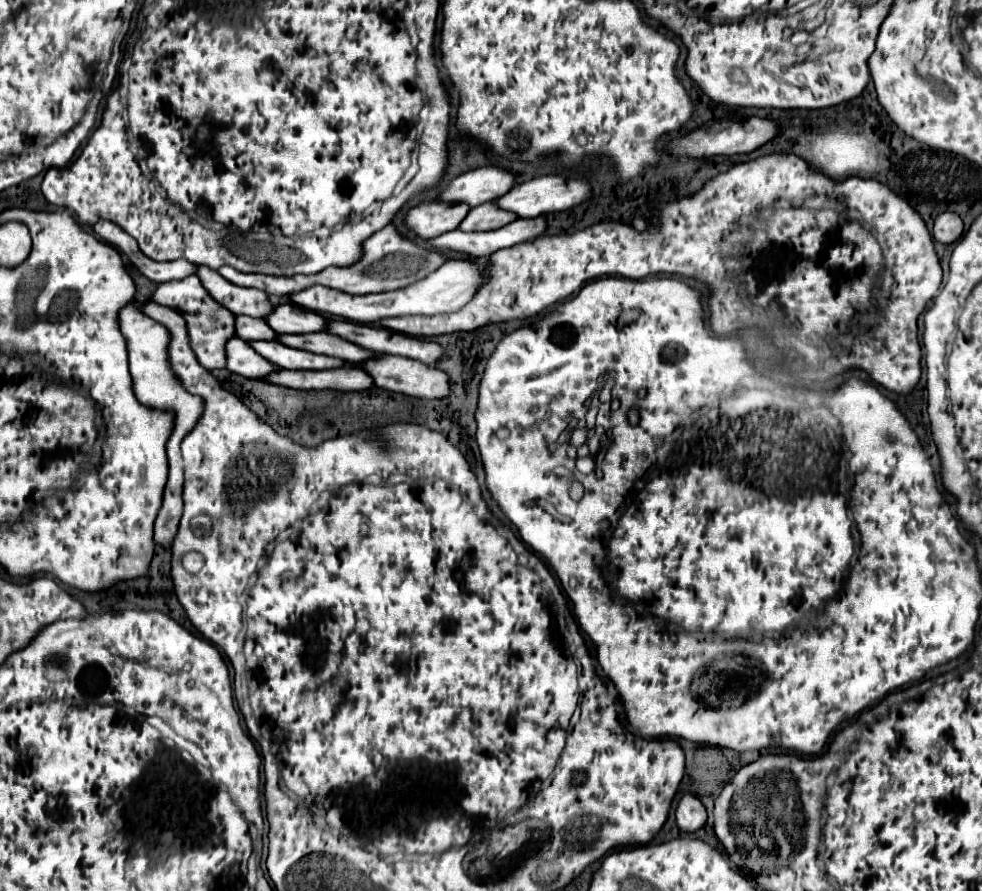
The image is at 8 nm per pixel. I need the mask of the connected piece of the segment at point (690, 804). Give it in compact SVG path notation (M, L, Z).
M685 794L677 806L677 826L683 832L697 832L699 828L705 826L707 822L707 812L705 806L699 802L697 796L693 794Z

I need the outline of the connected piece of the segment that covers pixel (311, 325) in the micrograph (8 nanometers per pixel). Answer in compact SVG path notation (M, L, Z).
M279 304L273 314L267 318L269 326L277 330L279 334L311 334L311 332L327 332L325 326L329 326L329 320L323 318L317 312L303 310L299 306L293 308L293 304Z

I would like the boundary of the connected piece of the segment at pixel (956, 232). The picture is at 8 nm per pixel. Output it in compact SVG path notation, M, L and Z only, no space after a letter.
M943 212L935 220L933 236L943 244L953 244L963 234L963 220L955 212Z

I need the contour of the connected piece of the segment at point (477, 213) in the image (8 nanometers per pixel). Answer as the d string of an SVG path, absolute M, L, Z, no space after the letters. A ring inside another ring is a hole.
M495 202L481 204L477 208L471 208L467 218L461 222L459 230L463 232L485 232L485 230L497 230L503 228L505 224L517 220L519 216L495 206Z

